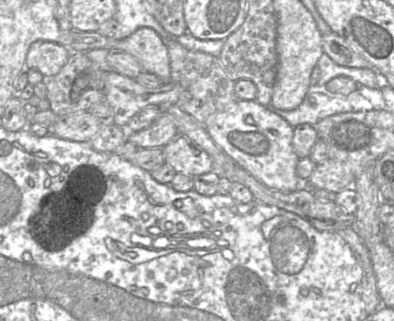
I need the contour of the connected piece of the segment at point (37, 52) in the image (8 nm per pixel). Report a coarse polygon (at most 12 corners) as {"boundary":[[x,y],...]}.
{"boundary":[[34,42],[26,68],[45,78],[57,75],[71,50],[50,42]]}

